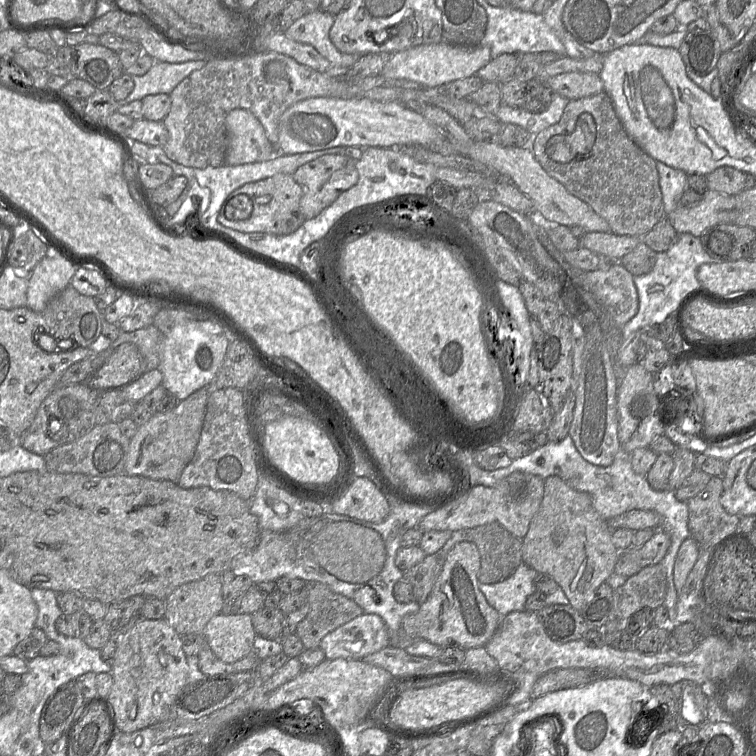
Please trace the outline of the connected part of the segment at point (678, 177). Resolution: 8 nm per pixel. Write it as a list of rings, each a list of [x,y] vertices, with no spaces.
[[[656,161],[659,185],[662,193],[665,215],[673,212],[678,206],[681,196],[688,186],[688,175],[680,170]]]

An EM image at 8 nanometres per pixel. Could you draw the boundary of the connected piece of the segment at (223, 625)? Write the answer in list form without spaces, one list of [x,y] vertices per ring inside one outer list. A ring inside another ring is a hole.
[[[219,613],[209,620],[203,637],[218,659],[236,662],[253,651],[256,632],[252,616]]]

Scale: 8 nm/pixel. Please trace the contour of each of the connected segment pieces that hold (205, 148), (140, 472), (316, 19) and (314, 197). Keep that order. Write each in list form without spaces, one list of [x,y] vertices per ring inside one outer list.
[[[256,51],[252,54],[210,59],[206,65],[183,79],[170,93],[171,109],[163,120],[169,133],[169,139],[163,146],[163,151],[169,159],[186,167],[204,169],[206,167],[220,167],[225,164],[228,139],[225,128],[227,114],[241,108],[250,111],[263,125],[269,141],[275,146],[278,140],[278,123],[286,109],[298,101],[313,97],[333,98],[368,98],[380,102],[423,102],[439,107],[441,89],[407,89],[400,87],[375,87],[362,90],[354,82],[330,77],[298,63],[293,58],[272,51]]]
[[[201,388],[180,401],[170,411],[156,412],[147,423],[140,426],[130,440],[125,474],[177,483],[195,454],[203,427],[208,397],[209,389]]]
[[[324,11],[307,12],[285,32],[285,36],[297,42],[313,46],[323,57],[338,66],[350,68],[361,55],[341,52],[329,37],[335,16]]]
[[[328,154],[305,163],[294,172],[292,177],[303,190],[300,209],[305,220],[316,217],[325,208],[330,206],[342,192],[357,183],[359,174],[356,162],[357,160],[346,155]]]

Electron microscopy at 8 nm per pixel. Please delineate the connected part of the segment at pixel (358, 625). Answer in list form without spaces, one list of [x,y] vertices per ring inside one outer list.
[[[364,613],[328,633],[320,648],[326,659],[362,660],[389,645],[389,633],[382,618]]]

